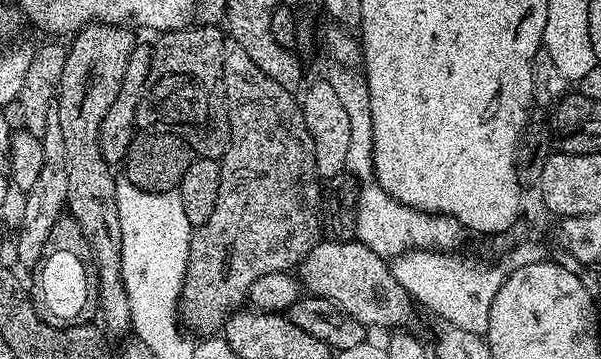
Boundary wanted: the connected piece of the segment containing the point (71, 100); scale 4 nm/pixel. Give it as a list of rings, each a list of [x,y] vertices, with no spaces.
[[[93,23],[80,30],[71,38],[72,45],[67,46],[66,67],[62,67],[60,86],[56,88],[54,107],[58,111],[58,127],[62,127],[62,147],[66,155],[66,187],[68,188],[67,212],[84,232],[91,249],[92,264],[95,270],[95,287],[98,290],[98,313],[104,316],[103,328],[109,334],[127,330],[132,324],[130,315],[130,299],[122,283],[122,233],[118,219],[118,203],[116,202],[117,178],[112,177],[113,166],[102,155],[100,150],[100,128],[102,119],[106,119],[106,111],[110,111],[110,103],[118,99],[118,91],[122,87],[122,75],[126,67],[126,59],[130,59],[130,51],[134,44],[133,30],[122,25],[101,25]]]

